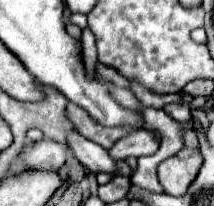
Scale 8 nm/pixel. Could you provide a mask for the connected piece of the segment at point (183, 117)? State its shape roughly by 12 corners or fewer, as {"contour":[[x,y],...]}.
{"contour":[[166,104],[162,108],[178,122],[192,120],[190,108],[182,104]]}

